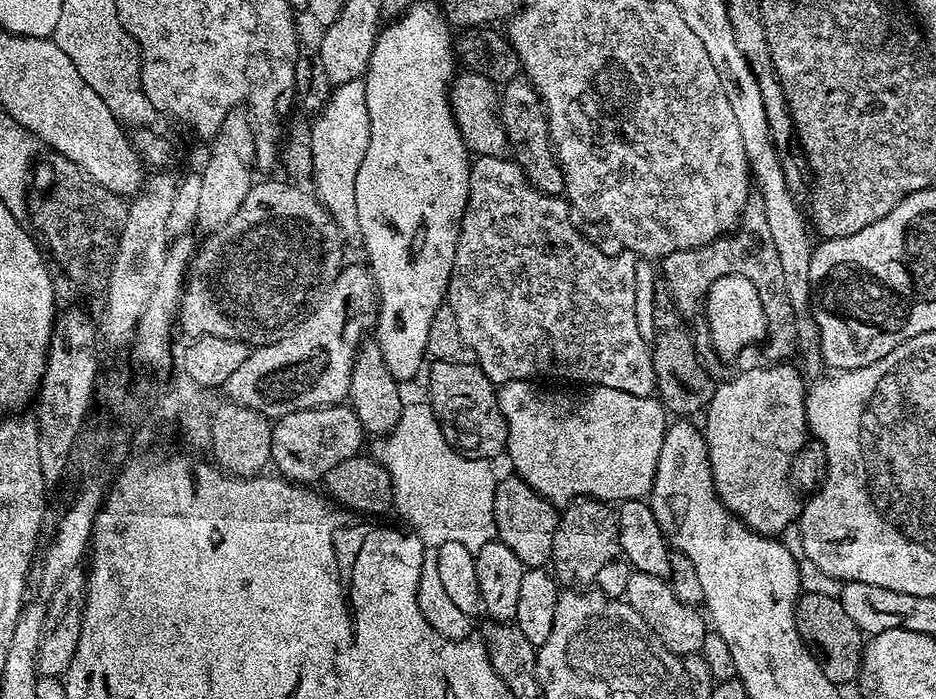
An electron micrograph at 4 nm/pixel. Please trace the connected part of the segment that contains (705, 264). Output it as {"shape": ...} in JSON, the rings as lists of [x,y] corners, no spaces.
{"shape":[[[759,194],[749,195],[746,215],[741,219],[735,232],[722,236],[714,242],[704,243],[700,247],[690,250],[678,250],[664,256],[660,262],[662,284],[665,289],[672,282],[672,272],[676,272],[676,292],[666,290],[669,297],[692,293],[693,299],[703,299],[707,292],[719,278],[738,274],[749,278],[758,290],[762,308],[766,313],[769,337],[773,341],[765,350],[767,363],[785,363],[796,356],[799,344],[797,342],[797,326],[794,324],[794,310],[786,290],[785,277],[781,268],[781,261],[775,247],[774,238],[770,238],[770,226],[766,222],[766,210],[762,206]]]}

